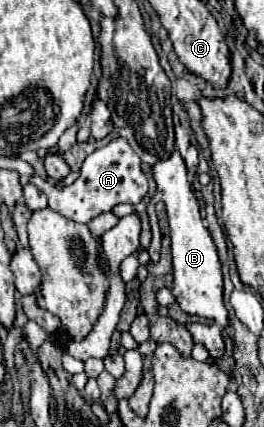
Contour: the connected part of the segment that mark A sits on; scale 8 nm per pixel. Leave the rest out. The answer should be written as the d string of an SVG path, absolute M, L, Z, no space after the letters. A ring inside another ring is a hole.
M122 137L110 141L106 147L96 149L92 155L88 155L80 169L80 177L72 185L56 187L54 181L44 181L38 175L34 175L30 183L34 183L42 189L42 193L46 193L50 209L84 225L88 225L100 213L112 211L120 203L140 203L148 193L148 179L140 169L140 157L130 149L128 141Z

